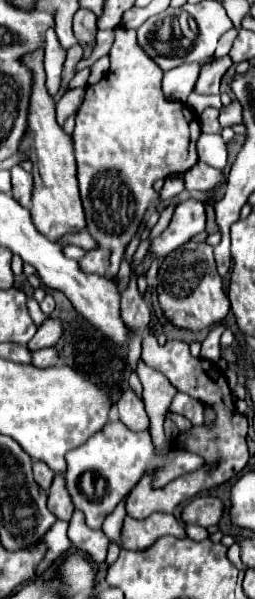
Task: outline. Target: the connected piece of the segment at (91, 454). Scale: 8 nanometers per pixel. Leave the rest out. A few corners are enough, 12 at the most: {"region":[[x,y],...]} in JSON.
{"region":[[107,423],[67,453],[67,491],[91,529],[157,467],[155,487],[195,471],[157,457],[149,431]]}

